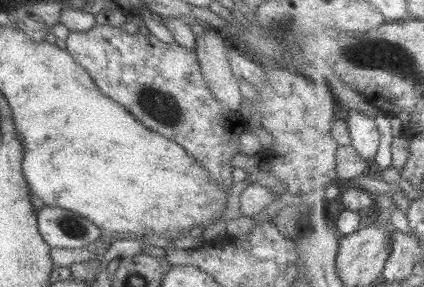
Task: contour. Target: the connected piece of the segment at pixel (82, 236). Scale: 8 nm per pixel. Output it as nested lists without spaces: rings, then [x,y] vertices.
[[[44,206],[36,213],[38,231],[51,248],[85,248],[89,243],[97,242],[104,233],[87,218],[61,207]]]

